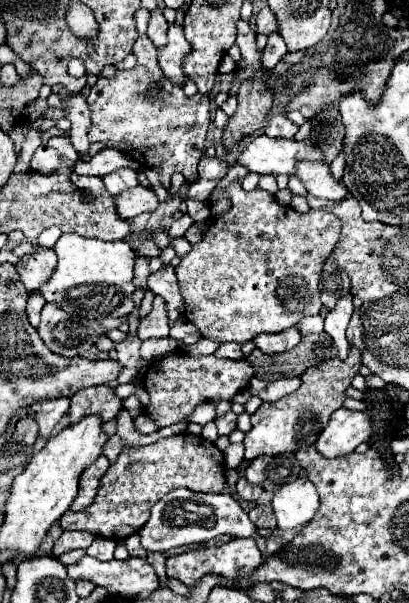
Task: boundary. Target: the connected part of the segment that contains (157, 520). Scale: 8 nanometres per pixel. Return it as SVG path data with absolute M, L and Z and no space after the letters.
M187 488L171 490L153 506L149 522L139 530L141 546L147 552L169 552L173 548L207 542L221 534L229 534L233 538L255 538L263 558L269 557L265 539L259 536L255 524L231 494L201 494Z

